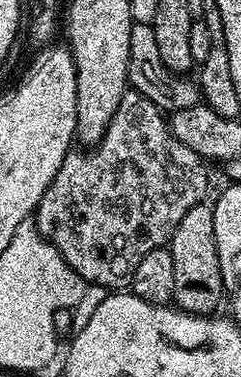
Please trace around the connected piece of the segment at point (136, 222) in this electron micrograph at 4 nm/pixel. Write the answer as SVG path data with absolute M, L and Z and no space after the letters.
M127 88L124 99L120 99L120 107L116 107L116 115L112 115L112 123L108 123L108 131L104 131L93 147L78 147L80 149L67 153L48 191L44 191L36 210L40 235L56 246L68 267L87 283L110 291L125 290L136 275L136 267L140 267L140 259L144 259L148 251L163 248L176 231L176 223L184 219L182 211L188 203L168 203L168 191L162 191L162 187L156 189L154 181L154 157L166 153L167 131L172 135L163 110L156 108L152 99Z

